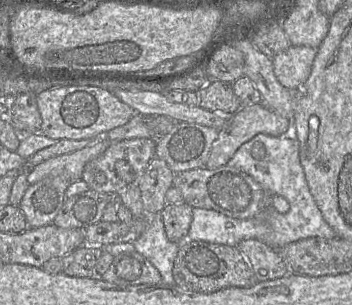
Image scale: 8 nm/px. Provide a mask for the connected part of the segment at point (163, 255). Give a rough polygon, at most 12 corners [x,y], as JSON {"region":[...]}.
{"region":[[160,213],[148,215],[135,250],[176,286],[179,244],[168,239]]}

